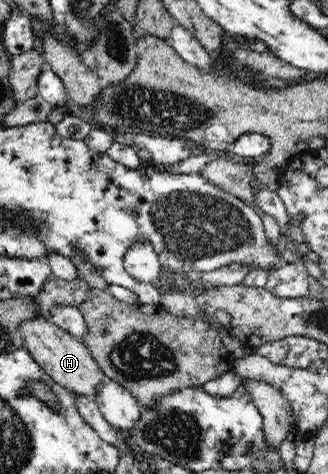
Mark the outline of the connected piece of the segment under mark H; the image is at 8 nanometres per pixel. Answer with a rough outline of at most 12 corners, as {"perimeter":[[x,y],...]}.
{"perimeter":[[39,316],[20,330],[43,371],[77,395],[107,376],[83,342]]}

